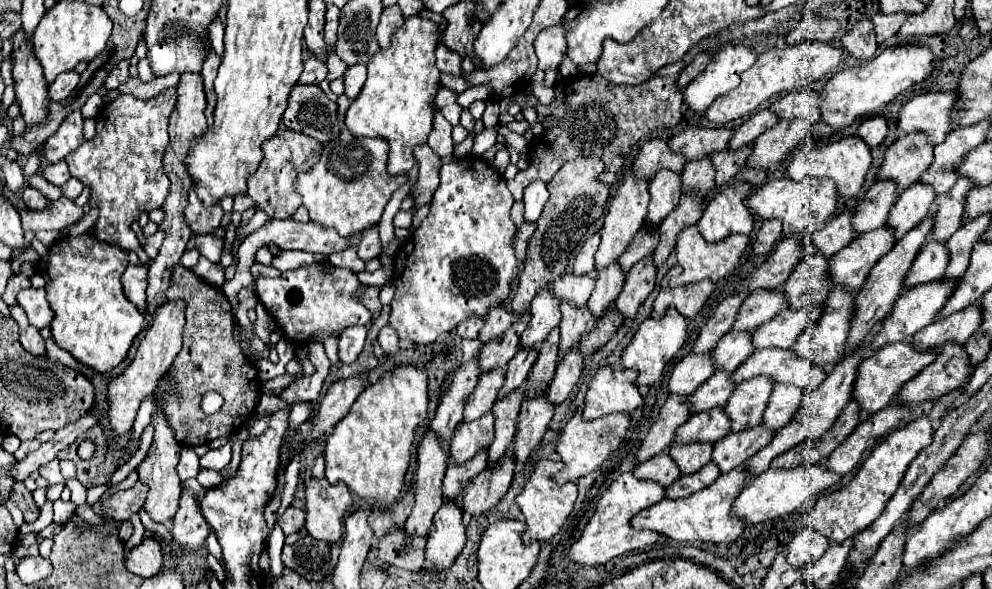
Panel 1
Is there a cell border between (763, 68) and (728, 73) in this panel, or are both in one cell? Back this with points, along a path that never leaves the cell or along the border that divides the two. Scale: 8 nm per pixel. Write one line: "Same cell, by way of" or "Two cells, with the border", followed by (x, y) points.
Two cells, with the border (705, 115), (707, 108), (719, 96), (728, 94), (739, 86), (743, 72), (751, 68), (758, 57)

